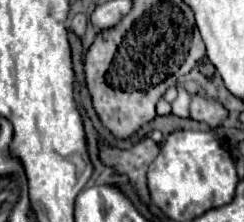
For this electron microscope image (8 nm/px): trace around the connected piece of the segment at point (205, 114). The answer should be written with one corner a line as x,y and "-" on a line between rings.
193,96
193,100
191,100
191,118
205,120
209,126
219,126
225,116
227,116
227,112
217,100
203,98
203,96

